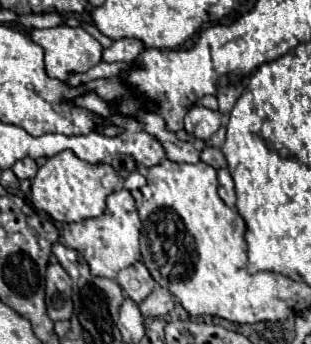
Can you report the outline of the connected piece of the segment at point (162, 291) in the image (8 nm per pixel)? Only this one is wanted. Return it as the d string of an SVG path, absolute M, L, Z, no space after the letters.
M159 285L153 289L153 293L143 303L139 303L139 309L145 317L163 317L171 313L173 307L175 307L175 297L171 295L171 291Z

